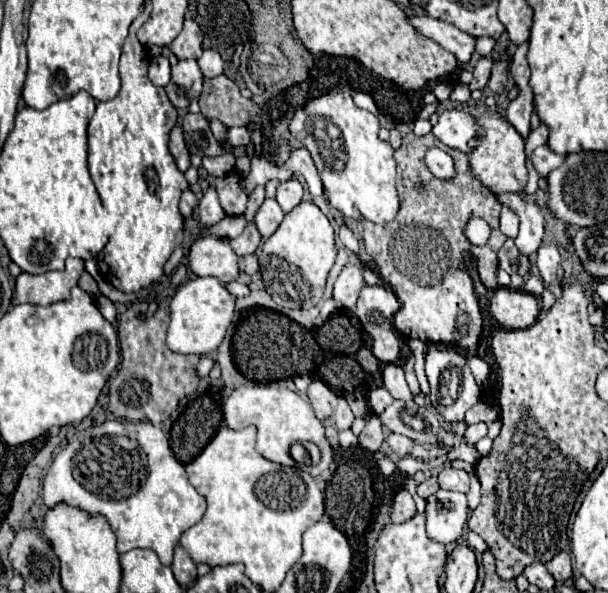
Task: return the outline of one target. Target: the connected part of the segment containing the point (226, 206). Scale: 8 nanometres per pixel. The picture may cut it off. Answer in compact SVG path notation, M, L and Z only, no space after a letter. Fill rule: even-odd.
M231 172L225 178L215 178L215 188L219 192L219 202L221 208L225 210L227 216L241 216L247 206L247 196L239 188L239 174Z

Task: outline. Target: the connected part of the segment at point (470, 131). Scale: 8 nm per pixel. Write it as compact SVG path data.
M447 110L439 114L439 122L433 126L433 134L449 148L469 152L469 142L483 138L483 128L465 110Z

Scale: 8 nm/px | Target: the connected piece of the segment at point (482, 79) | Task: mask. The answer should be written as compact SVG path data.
M483 56L475 70L473 70L473 82L469 84L471 90L477 90L477 88L485 88L487 86L487 80L489 80L489 74L491 74L491 68L493 68L493 58L491 56Z

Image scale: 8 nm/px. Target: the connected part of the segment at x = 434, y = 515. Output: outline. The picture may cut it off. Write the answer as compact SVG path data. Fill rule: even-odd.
M437 490L433 496L427 498L425 512L429 538L441 544L451 544L463 534L463 528L467 524L467 498L461 492Z

